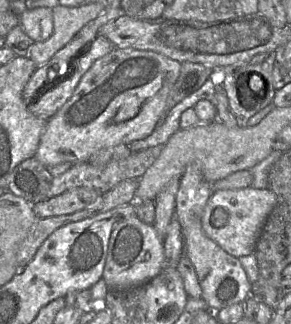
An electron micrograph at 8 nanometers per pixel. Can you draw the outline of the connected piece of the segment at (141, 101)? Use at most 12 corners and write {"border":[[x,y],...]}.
{"border":[[114,48],[46,123],[35,158],[88,162],[150,136],[181,63]]}

